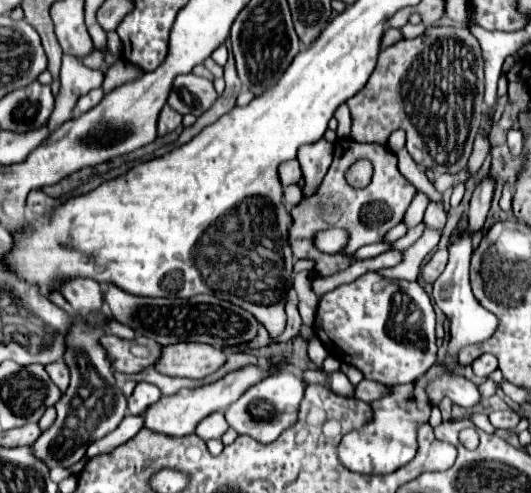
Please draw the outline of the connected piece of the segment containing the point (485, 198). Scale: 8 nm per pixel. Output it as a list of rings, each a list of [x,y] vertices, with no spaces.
[[[486,176],[482,180],[482,184],[472,194],[470,208],[468,208],[468,216],[470,216],[470,230],[474,234],[484,230],[486,214],[490,210],[490,202],[492,202],[492,192],[494,192],[494,182],[490,180],[490,176]]]

